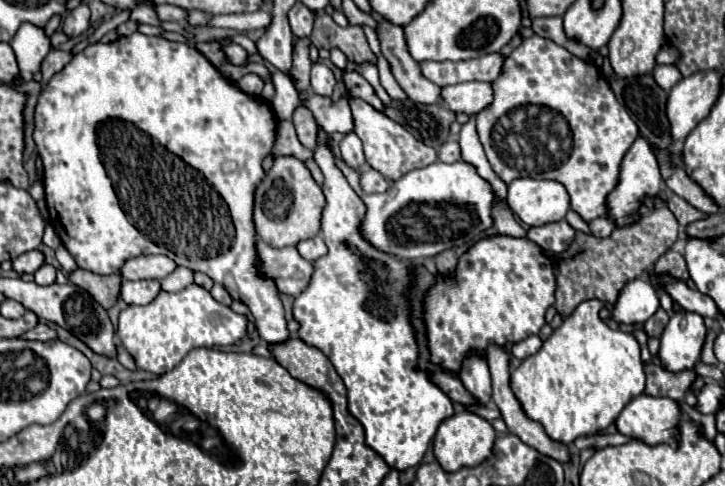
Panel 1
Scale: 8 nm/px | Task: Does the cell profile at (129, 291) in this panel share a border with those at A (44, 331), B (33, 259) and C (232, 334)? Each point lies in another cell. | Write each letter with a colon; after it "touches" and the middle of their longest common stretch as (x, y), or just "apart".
A: apart
B: apart
C: touches (145, 304)

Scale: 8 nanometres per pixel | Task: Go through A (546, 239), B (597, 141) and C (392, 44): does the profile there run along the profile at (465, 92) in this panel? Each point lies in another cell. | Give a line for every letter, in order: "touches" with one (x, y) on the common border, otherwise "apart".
A: apart
B: touches (491, 100)
C: touches (440, 95)

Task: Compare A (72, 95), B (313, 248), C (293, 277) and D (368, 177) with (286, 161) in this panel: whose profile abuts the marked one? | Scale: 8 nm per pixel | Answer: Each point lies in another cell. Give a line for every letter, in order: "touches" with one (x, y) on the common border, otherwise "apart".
A: touches (252, 213)
B: touches (307, 238)
C: touches (272, 245)
D: apart

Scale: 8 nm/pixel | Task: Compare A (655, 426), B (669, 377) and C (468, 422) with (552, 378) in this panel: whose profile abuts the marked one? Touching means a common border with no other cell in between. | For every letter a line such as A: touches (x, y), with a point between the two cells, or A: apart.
A: touches (626, 404)
B: touches (645, 377)
C: apart

